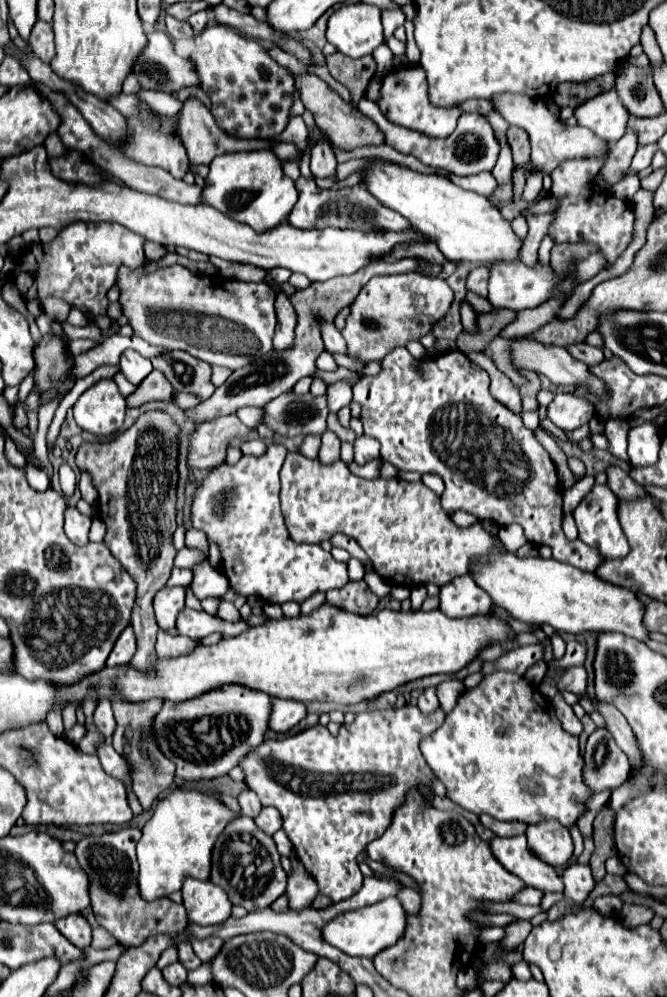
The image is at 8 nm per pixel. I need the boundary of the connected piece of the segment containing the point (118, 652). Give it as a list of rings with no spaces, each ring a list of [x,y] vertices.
[[[128,625],[128,627],[120,633],[118,641],[114,643],[114,649],[112,649],[106,665],[122,665],[122,663],[128,663],[128,661],[132,659],[134,651],[136,651],[136,637],[134,637],[132,627]]]

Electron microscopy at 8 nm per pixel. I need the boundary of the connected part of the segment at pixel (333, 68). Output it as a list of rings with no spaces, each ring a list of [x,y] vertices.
[[[334,53],[334,55],[326,57],[326,63],[328,63],[330,75],[336,81],[340,81],[344,87],[348,87],[352,103],[358,105],[360,97],[364,97],[368,81],[372,79],[372,75],[376,71],[376,63],[374,63],[372,55],[360,57],[360,59],[350,59],[350,57],[344,57],[342,53]]]

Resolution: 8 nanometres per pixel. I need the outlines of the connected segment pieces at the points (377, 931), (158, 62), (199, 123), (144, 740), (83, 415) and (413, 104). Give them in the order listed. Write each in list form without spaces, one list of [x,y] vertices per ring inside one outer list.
[[[388,897],[370,907],[362,907],[362,909],[338,915],[328,925],[324,925],[322,935],[332,947],[344,951],[346,955],[372,959],[376,957],[376,953],[380,953],[380,949],[388,949],[388,945],[394,945],[400,937],[404,937],[406,925],[408,925],[406,909],[396,897]]]
[[[166,33],[148,35],[148,45],[134,65],[134,75],[144,89],[172,93],[184,85],[198,85],[198,77],[190,59],[178,57]]]
[[[190,97],[182,103],[182,109],[178,111],[180,117],[180,137],[184,141],[184,147],[188,151],[188,159],[192,165],[200,165],[200,163],[210,163],[216,155],[220,153],[228,153],[228,151],[238,151],[238,147],[250,147],[250,149],[272,149],[278,141],[246,141],[246,139],[234,139],[230,135],[226,135],[224,131],[218,129],[218,125],[214,123],[208,107],[198,99],[198,97]]]
[[[112,701],[114,717],[116,717],[116,733],[112,735],[114,749],[124,755],[132,767],[134,767],[134,793],[140,799],[142,807],[148,809],[156,801],[156,797],[166,791],[174,779],[174,765],[168,761],[160,749],[156,747],[154,735],[152,735],[152,717],[160,711],[162,701],[140,701],[140,703],[130,703],[130,701]]]
[[[100,379],[80,395],[74,405],[76,423],[96,435],[110,437],[120,431],[126,413],[126,399],[112,379]]]
[[[402,65],[402,67],[396,67],[382,81],[378,107],[380,107],[380,111],[392,123],[398,123],[398,125],[404,125],[404,127],[422,131],[422,133],[426,133],[430,137],[448,137],[454,131],[460,113],[476,111],[480,115],[488,115],[488,113],[496,111],[496,109],[492,109],[492,101],[490,99],[470,99],[470,101],[464,101],[460,107],[452,107],[452,109],[434,107],[428,101],[426,89],[428,89],[426,87],[426,75],[424,75],[424,71],[422,71],[420,65]]]

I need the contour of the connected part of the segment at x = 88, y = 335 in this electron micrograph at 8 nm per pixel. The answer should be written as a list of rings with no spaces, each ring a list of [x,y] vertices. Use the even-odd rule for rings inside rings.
[[[62,323],[62,329],[68,339],[94,339],[94,341],[104,341],[102,331],[96,325],[86,325],[86,327],[72,327],[68,323]]]

